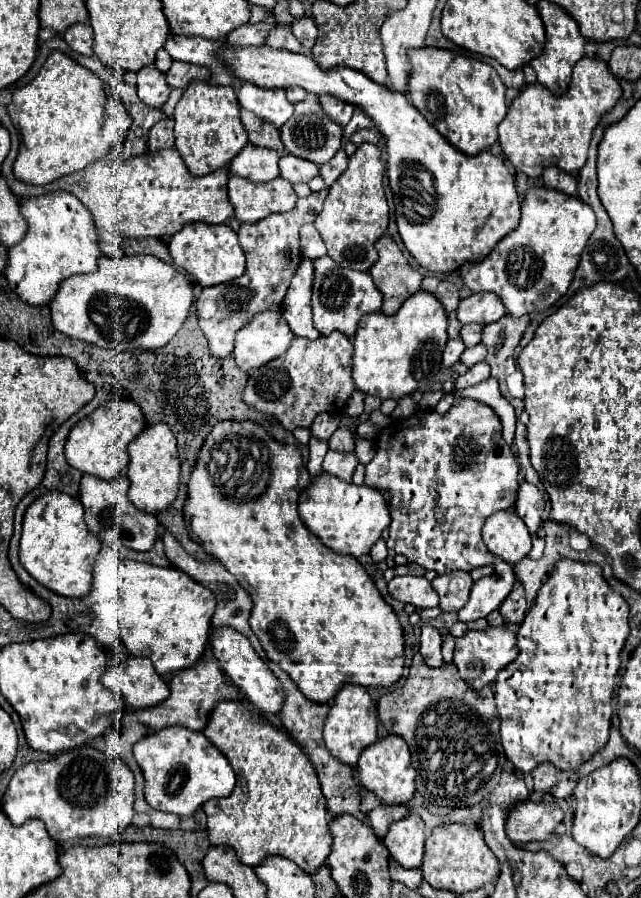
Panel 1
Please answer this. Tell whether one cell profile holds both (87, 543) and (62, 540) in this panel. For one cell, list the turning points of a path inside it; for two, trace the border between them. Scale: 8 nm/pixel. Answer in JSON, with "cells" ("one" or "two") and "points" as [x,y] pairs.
{"cells":"one","points":[[73,544]]}

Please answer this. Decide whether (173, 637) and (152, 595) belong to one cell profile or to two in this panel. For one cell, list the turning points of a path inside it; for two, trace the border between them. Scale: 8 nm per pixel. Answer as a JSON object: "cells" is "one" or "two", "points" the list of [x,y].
{"cells":"one","points":[[163,598]]}

